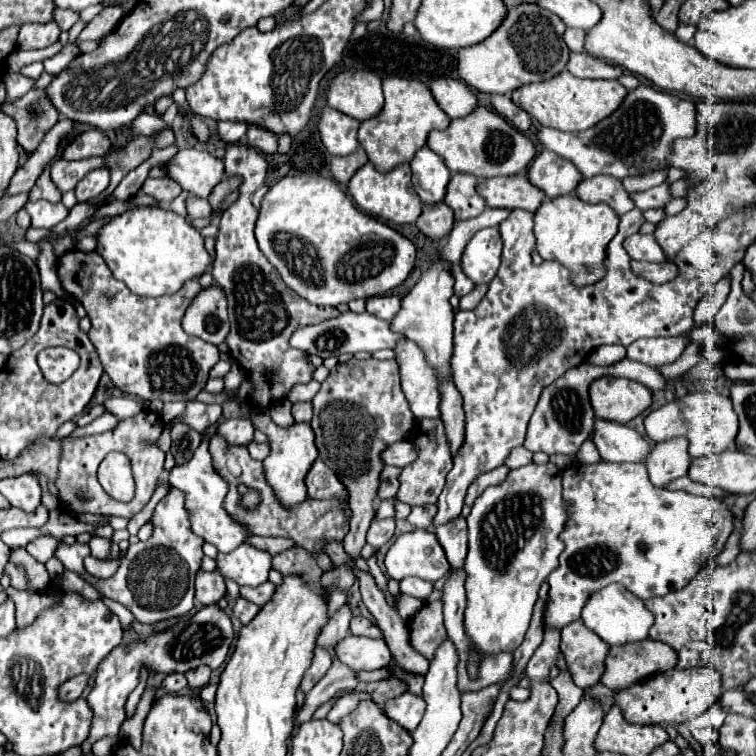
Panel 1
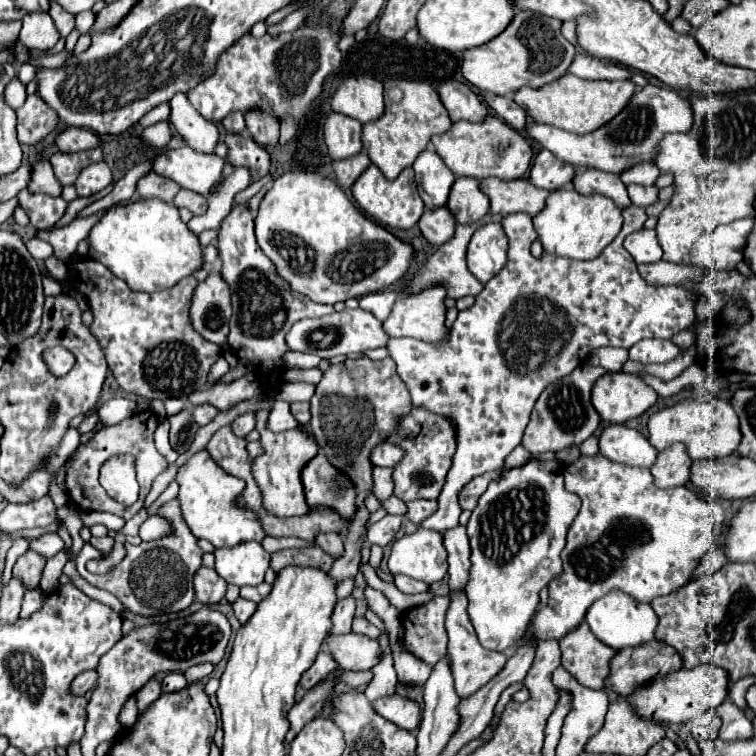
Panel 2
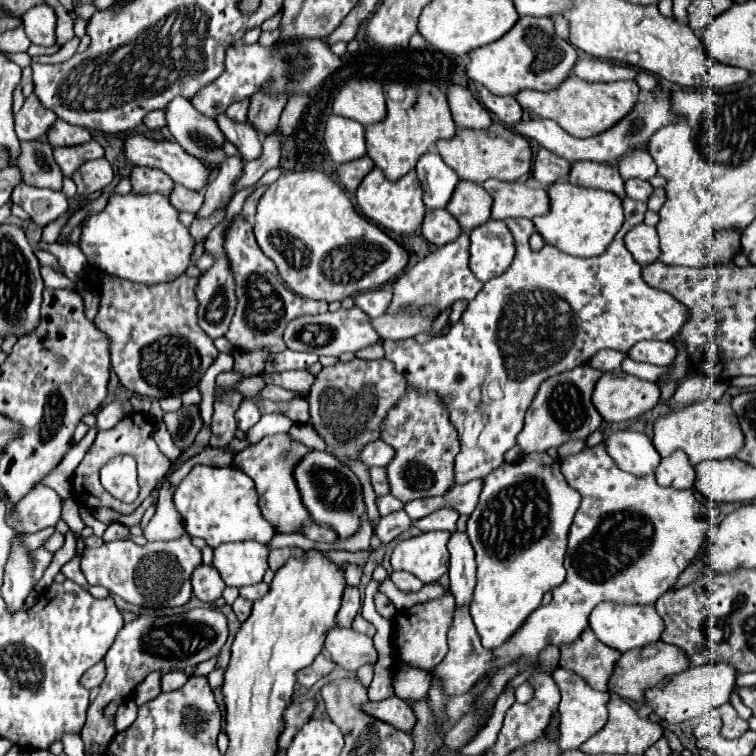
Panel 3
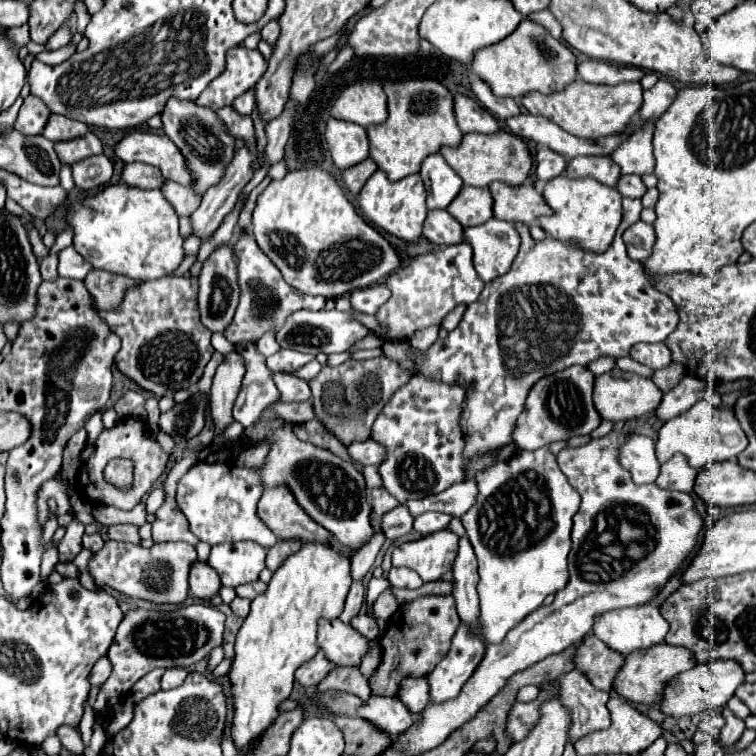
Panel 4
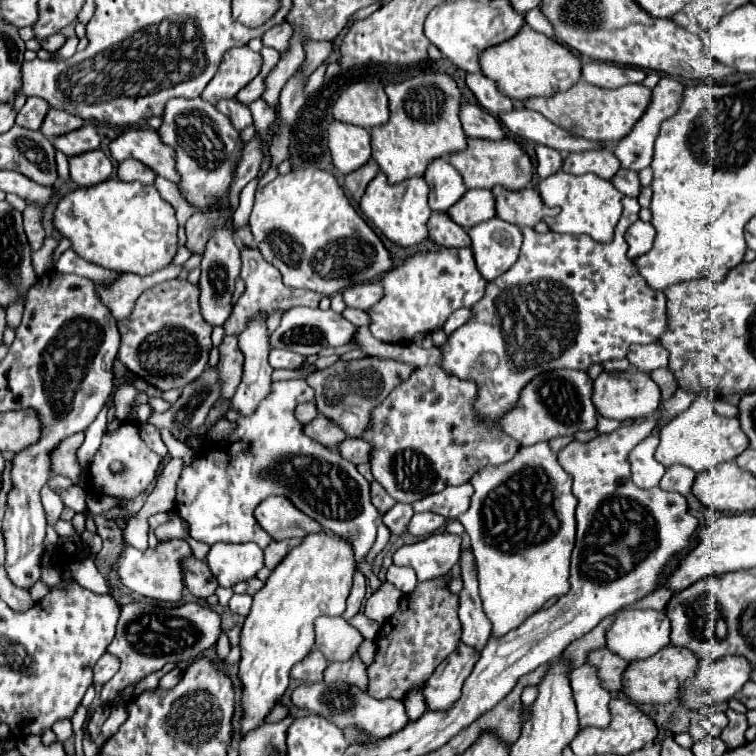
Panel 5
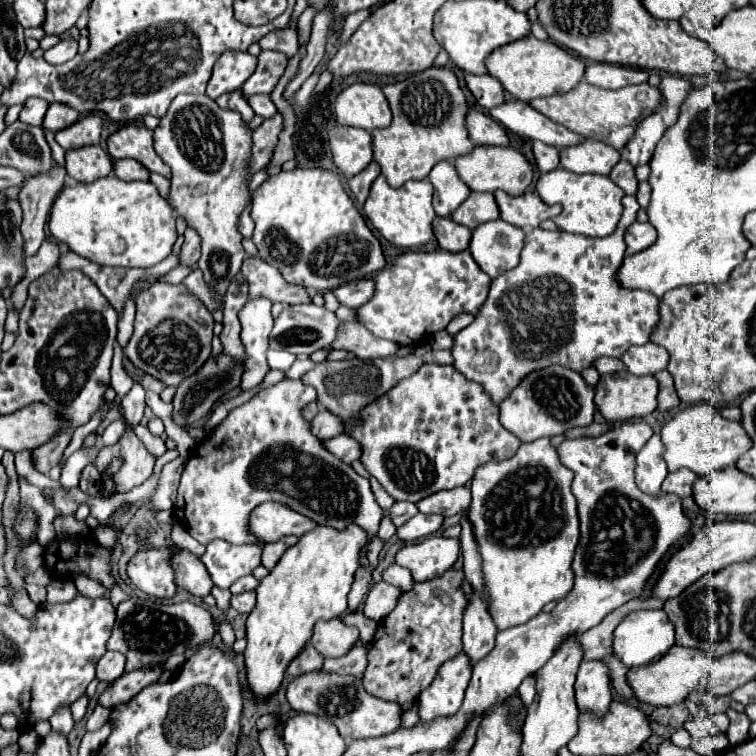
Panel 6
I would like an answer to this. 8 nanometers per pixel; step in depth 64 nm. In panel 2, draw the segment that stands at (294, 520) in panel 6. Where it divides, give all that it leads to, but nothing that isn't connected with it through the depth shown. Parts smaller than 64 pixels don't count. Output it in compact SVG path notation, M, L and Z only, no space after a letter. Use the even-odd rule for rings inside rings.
M258 410L256 418L256 430L260 432L260 444L262 444L262 454L258 458L252 460L252 474L254 480L258 482L260 490L262 490L262 506L278 516L278 518L292 518L292 516L300 516L308 512L308 504L304 500L304 488L300 482L300 470L304 468L304 464L316 456L318 446L314 442L314 438L310 438L304 430L286 430L286 432L270 432L264 428L268 412L266 410ZM328 532L328 534L318 534L316 536L316 542L326 550L326 552L330 552L332 556L336 556L336 558L340 558L342 556L342 552L344 552L344 544L342 544L342 538L336 534L336 532Z

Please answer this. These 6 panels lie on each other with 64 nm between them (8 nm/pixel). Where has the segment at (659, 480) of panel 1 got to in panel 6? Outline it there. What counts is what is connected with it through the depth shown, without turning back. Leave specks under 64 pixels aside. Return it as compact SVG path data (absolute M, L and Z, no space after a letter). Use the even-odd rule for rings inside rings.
M678 470L678 472L670 472L662 484L662 492L666 494L676 494L678 498L686 498L692 496L692 486L694 480L698 476L690 470Z

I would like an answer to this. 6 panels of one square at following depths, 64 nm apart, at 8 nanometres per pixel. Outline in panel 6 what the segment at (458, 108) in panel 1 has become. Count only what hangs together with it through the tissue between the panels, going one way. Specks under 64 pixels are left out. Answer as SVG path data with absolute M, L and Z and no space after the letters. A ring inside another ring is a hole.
M480 110L468 112L466 126L468 126L468 134L476 146L508 146L510 144L506 130Z

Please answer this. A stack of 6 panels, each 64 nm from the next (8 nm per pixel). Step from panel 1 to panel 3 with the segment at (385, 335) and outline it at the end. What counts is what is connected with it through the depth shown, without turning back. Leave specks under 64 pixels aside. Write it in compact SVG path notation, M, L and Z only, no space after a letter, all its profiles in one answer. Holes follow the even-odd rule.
M336 310L336 312L324 312L324 314L316 314L316 316L298 316L294 320L290 320L290 324L284 330L284 342L290 350L298 350L298 352L312 352L318 356L340 356L342 352L356 352L360 348L372 346L376 344L380 336L376 334L376 330L370 324L370 318L358 310Z

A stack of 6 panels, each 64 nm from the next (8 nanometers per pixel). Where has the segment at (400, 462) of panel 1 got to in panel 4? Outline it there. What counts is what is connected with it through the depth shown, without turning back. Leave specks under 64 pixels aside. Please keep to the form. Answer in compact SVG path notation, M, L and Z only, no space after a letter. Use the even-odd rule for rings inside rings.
M364 440L356 444L348 444L348 456L354 462L360 462L362 466L368 466L368 464L378 466L384 460L384 448L374 440Z

